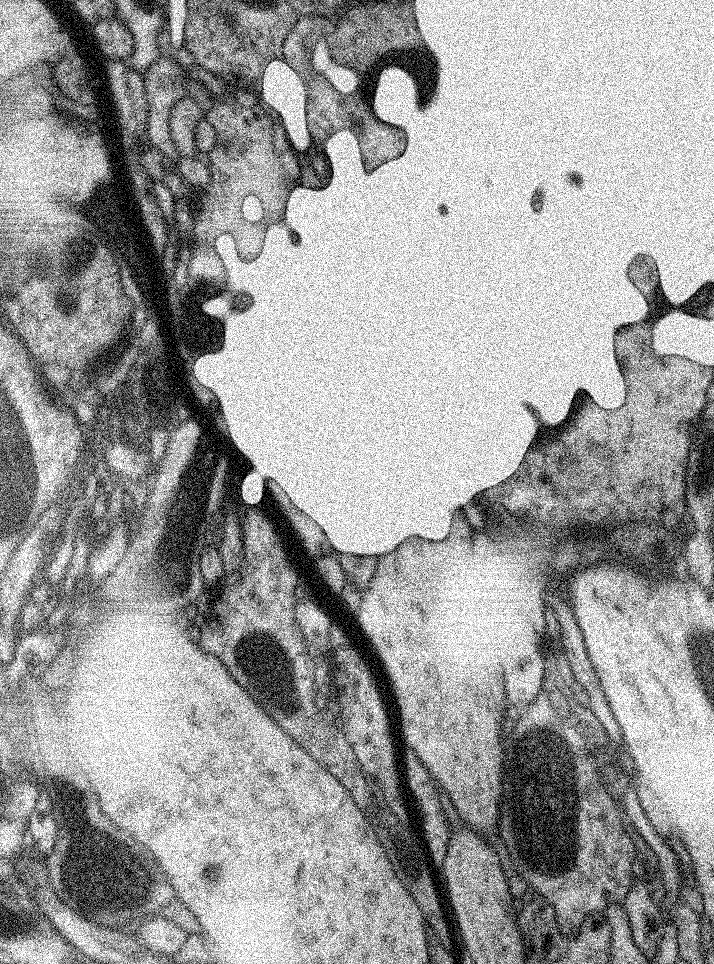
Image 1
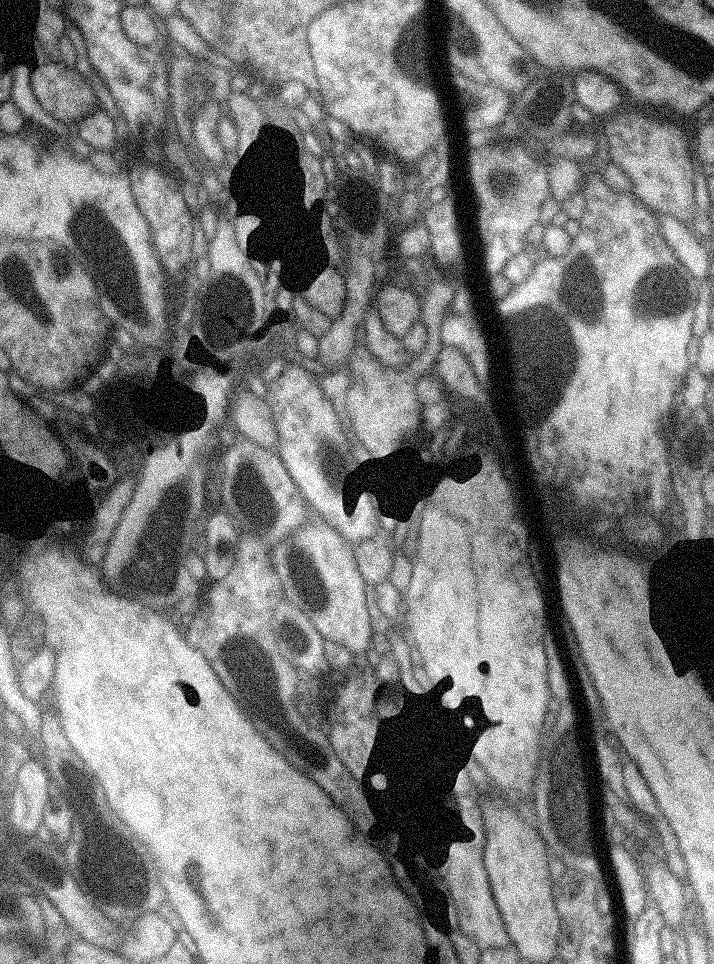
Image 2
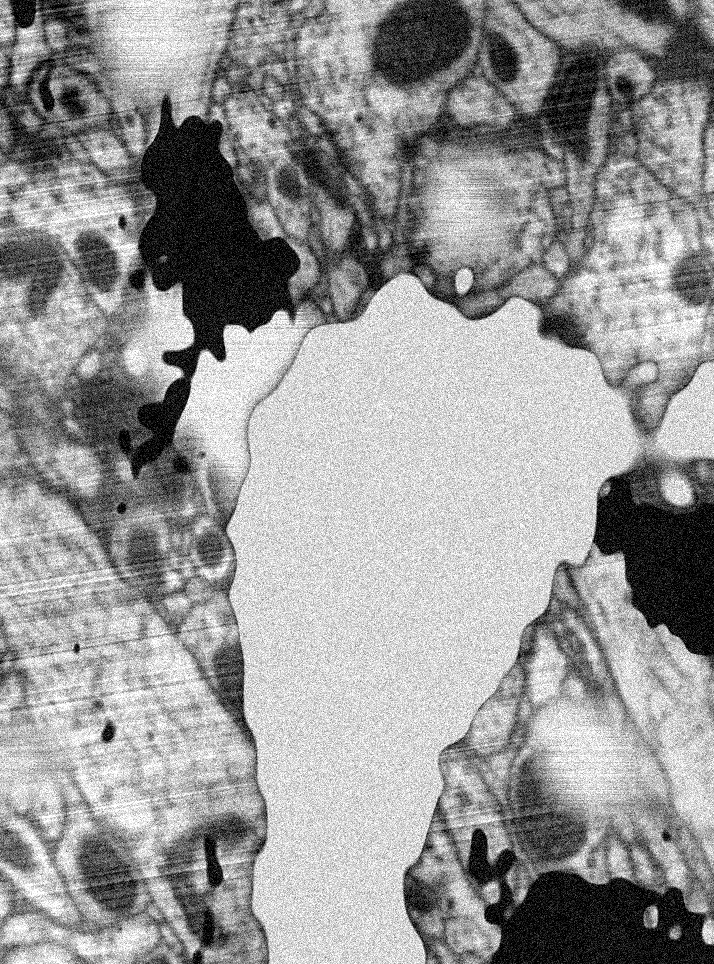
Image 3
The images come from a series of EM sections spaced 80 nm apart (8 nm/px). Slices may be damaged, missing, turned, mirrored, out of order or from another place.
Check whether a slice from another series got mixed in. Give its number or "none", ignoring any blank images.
none

